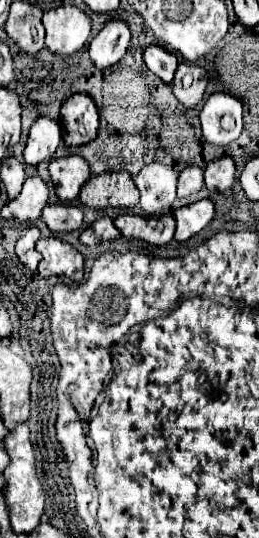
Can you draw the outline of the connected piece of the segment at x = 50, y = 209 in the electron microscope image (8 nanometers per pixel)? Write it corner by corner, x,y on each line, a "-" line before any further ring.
47,205
43,209
43,221
55,235
65,235
83,225
83,213
75,205

